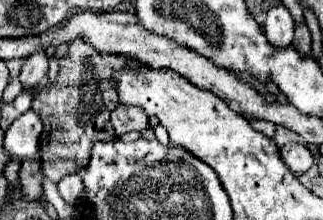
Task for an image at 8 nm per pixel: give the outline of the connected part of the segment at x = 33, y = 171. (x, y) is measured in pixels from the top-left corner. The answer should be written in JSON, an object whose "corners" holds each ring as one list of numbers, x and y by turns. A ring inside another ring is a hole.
{"corners":[[23,160,23,166,19,170,19,180,23,184,23,194,29,200,41,200,43,198,43,174,37,160]]}

